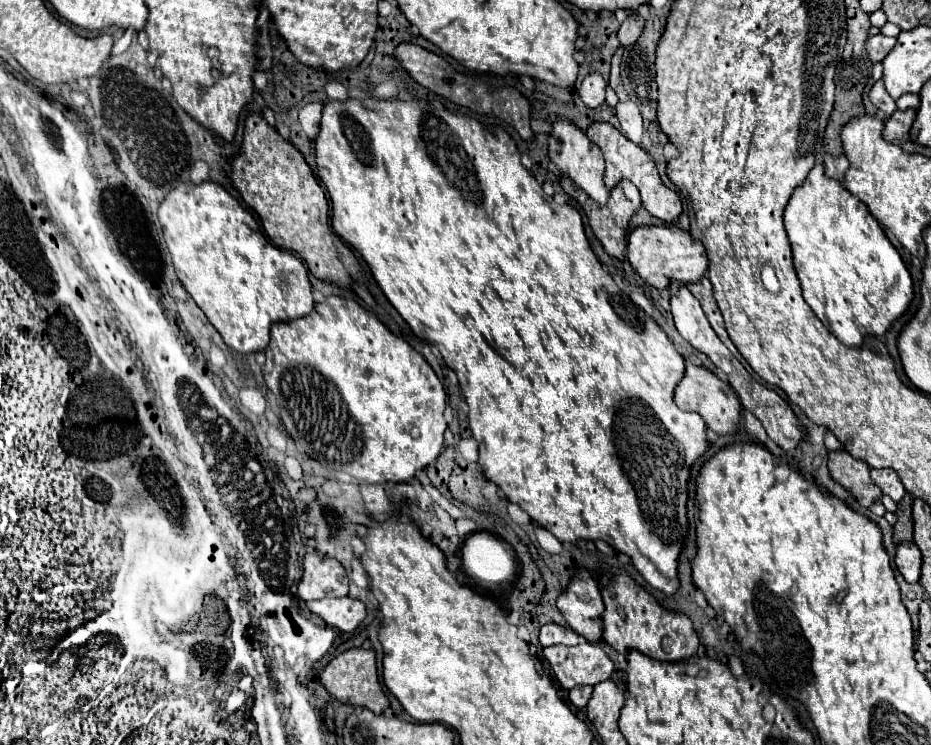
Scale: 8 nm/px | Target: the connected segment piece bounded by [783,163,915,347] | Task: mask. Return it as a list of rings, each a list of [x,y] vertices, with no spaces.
[[[817,163],[807,179],[793,191],[785,215],[785,231],[793,249],[793,263],[803,287],[803,297],[819,321],[847,347],[863,345],[867,335],[883,337],[893,321],[897,321],[913,301],[913,279],[901,261],[897,249],[885,237],[879,223],[869,215],[867,207],[851,195],[839,181],[827,179],[823,165]]]

